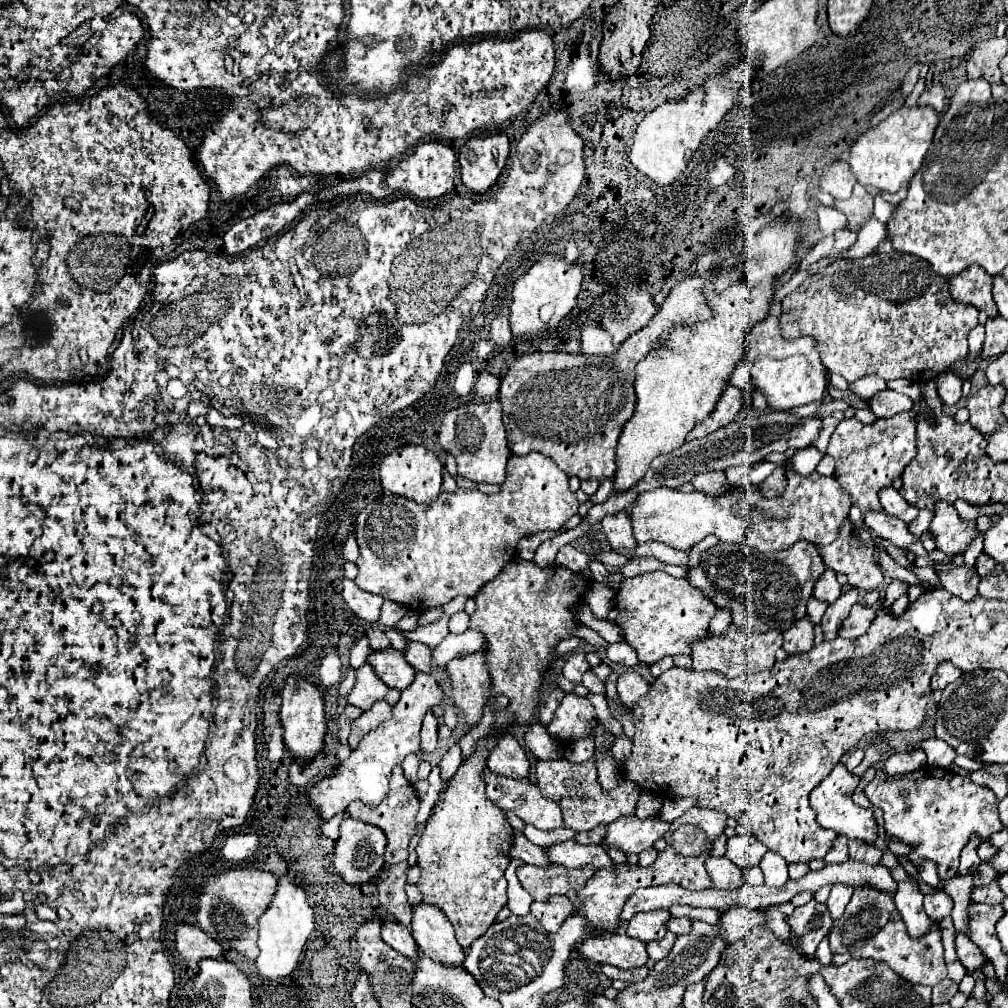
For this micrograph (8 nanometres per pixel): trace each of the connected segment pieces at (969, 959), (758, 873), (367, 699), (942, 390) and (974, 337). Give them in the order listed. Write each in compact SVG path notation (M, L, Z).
M957 933L955 937L955 943L957 943L957 957L959 961L965 965L967 971L981 971L983 965L987 963L987 957L983 955L983 951L971 943L963 933Z
M752 867L749 869L744 869L742 871L743 879L746 884L751 886L763 885L764 877L761 869L757 867Z
M365 663L357 669L357 683L351 689L347 701L361 709L371 709L371 705L387 695L389 687L373 673L373 667Z
M941 373L937 379L937 393L947 403L953 405L961 399L961 377L953 377L953 373Z
M977 325L977 329L973 329L973 333L969 335L969 353L977 353L977 349L981 349L983 339L985 339L985 329L983 325Z

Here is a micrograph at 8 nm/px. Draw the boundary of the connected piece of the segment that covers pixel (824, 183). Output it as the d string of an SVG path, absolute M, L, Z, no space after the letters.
M847 161L831 163L821 177L821 189L833 195L835 199L849 199L855 183L857 177L853 177L853 171L849 169Z

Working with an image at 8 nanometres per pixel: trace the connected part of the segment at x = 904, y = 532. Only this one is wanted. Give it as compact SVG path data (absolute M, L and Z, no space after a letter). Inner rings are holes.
M865 513L865 523L871 527L871 531L877 537L885 537L889 539L895 547L903 549L905 553L911 551L913 543L915 543L915 535L909 531L907 523L889 517L887 513Z

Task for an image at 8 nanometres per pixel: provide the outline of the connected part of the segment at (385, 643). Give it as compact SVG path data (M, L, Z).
M369 627L367 637L369 637L369 645L371 645L373 651L385 651L385 649L391 647L389 639L385 637L385 633L381 629L377 629L377 627Z

